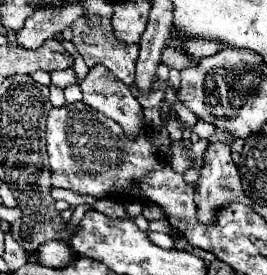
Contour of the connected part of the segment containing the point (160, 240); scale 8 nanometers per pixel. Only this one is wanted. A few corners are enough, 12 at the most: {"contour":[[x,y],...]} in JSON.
{"contour":[[148,232],[148,238],[160,248],[174,248],[168,234]]}

